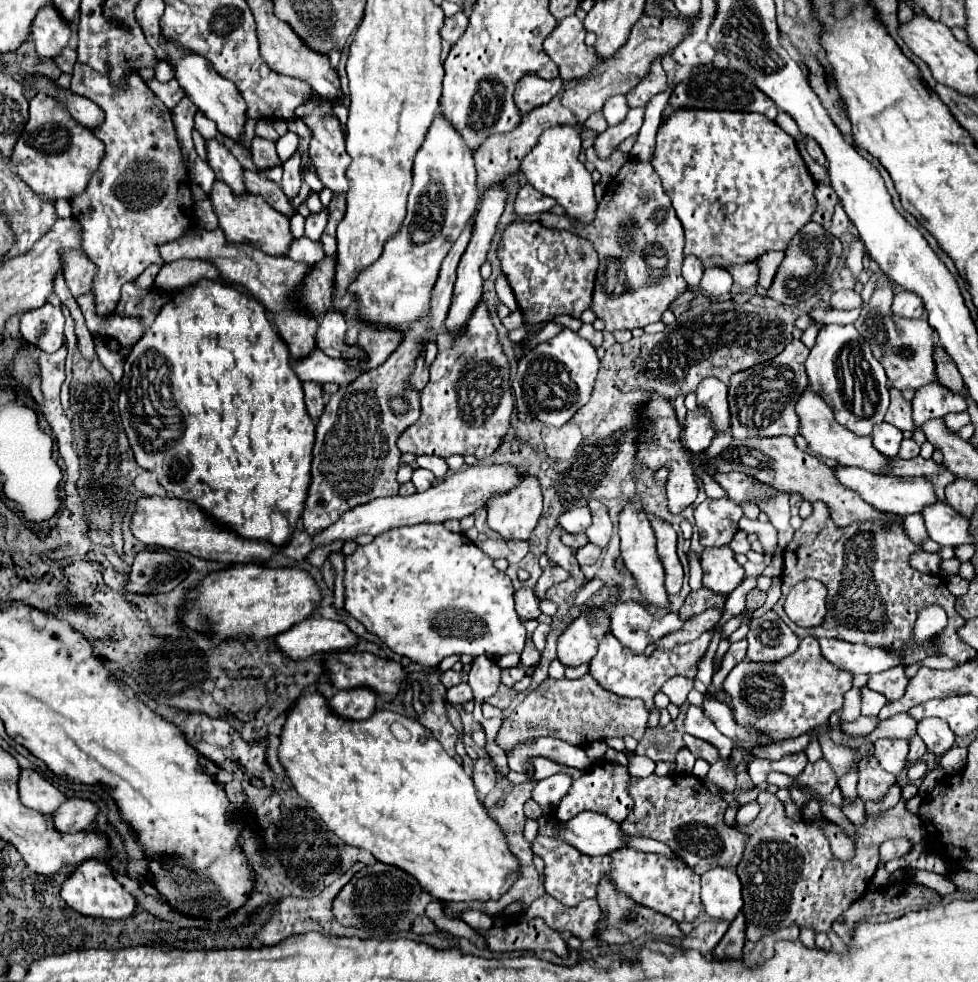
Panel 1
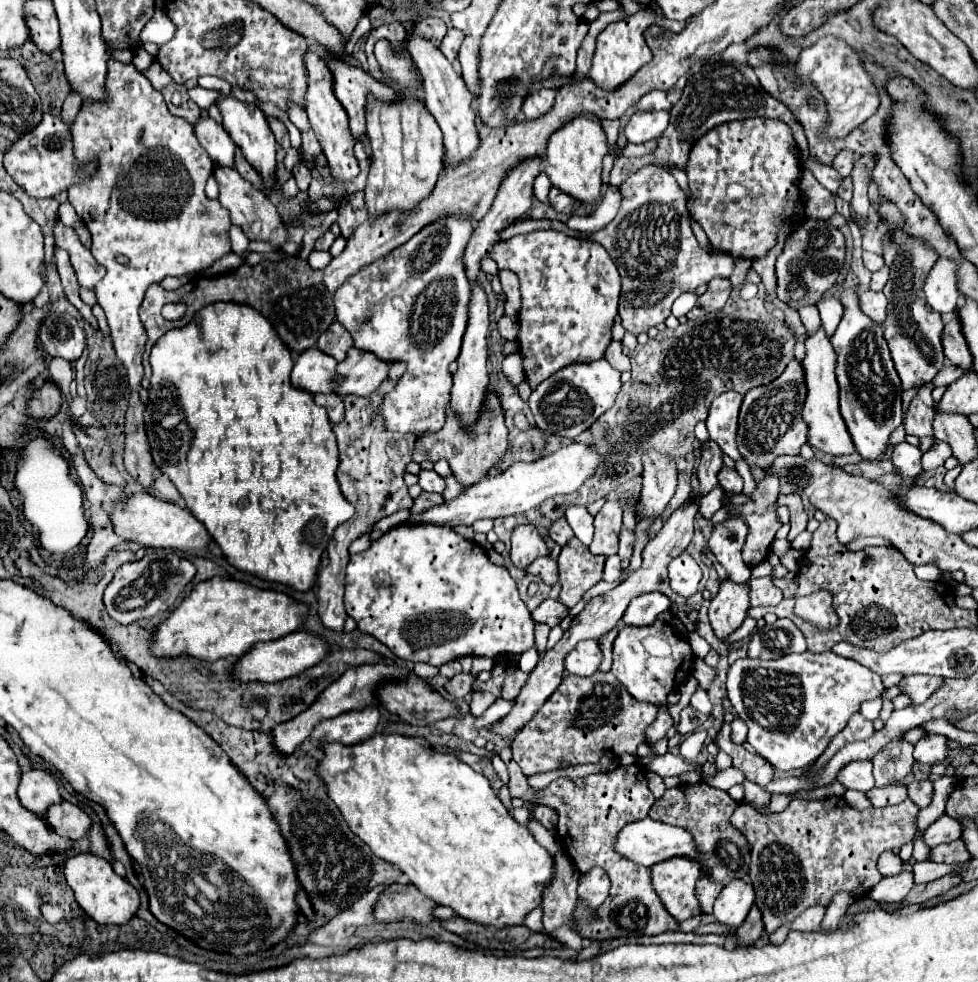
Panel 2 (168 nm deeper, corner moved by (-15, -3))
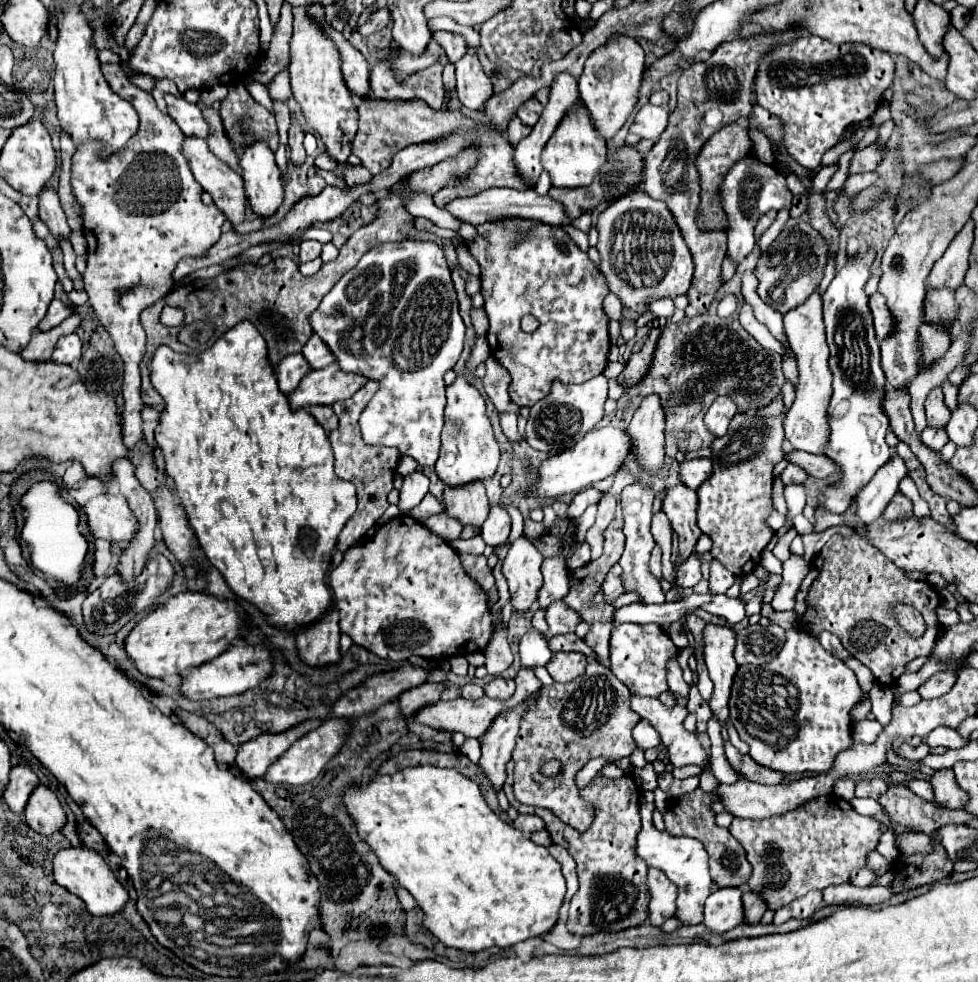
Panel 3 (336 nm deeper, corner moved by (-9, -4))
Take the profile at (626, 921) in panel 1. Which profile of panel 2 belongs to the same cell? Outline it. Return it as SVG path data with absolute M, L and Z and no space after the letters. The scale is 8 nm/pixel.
M504 747L500 751L502 761L508 767L510 783L510 795L512 798L520 798L526 803L538 803L554 809L558 813L558 839L562 841L568 857L572 857L572 863L576 869L584 875L594 867L600 867L610 877L610 895L604 901L604 905L590 909L586 905L576 903L576 933L580 937L588 939L614 939L618 935L658 935L666 931L676 931L678 923L676 919L664 909L662 901L658 899L656 891L652 889L652 875L650 867L636 865L634 861L628 861L626 857L620 857L614 849L616 833L638 819L648 817L650 807L654 805L654 795L648 789L646 771L642 765L620 765L618 769L610 773L600 775L588 775L584 779L584 787L574 785L570 779L560 777L552 781L544 791L536 791L528 785L526 777L522 775L520 767L512 759L510 747Z

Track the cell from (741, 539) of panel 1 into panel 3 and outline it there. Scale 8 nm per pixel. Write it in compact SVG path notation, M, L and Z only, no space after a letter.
M782 396L774 398L768 406L752 412L738 412L730 426L728 432L722 438L716 438L712 442L712 462L714 462L714 474L708 482L704 482L698 488L698 526L704 534L712 538L712 550L710 554L724 562L726 568L734 570L736 576L746 576L754 572L760 566L762 550L766 544L774 538L774 530L768 526L766 518L772 514L772 482L774 482L774 466L784 458L782 442L784 442L784 420L786 420L786 406Z

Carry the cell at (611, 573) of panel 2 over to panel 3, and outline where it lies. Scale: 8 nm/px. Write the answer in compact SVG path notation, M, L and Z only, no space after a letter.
M614 564L610 568L610 572L608 572L608 576L606 576L604 584L602 584L602 592L606 594L608 600L624 594L624 590L622 590L622 568L618 564Z

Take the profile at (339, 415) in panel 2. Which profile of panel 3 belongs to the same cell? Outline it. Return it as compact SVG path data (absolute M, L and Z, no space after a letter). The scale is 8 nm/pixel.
M310 406L306 408L314 418L318 418L318 422L326 428L326 432L332 432L338 426L338 418L332 410L332 406Z

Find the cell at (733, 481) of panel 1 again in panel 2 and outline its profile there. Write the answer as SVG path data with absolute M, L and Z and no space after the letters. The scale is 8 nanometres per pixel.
M722 467L720 473L718 473L718 483L722 489L726 491L734 491L734 493L740 493L742 491L742 477L736 473L736 469L732 467Z

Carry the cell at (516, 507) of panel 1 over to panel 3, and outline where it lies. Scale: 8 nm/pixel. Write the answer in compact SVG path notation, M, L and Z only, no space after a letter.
M520 536L512 542L506 560L502 562L502 574L508 580L512 606L516 610L528 610L530 604L536 600L538 590L542 586L542 554L538 548Z

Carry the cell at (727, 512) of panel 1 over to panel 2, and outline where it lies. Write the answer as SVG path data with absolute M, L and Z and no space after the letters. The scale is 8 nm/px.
M740 517L726 519L714 527L710 537L710 551L716 555L718 563L726 569L732 583L746 583L750 579L750 569L742 561L742 545L746 539L748 527Z

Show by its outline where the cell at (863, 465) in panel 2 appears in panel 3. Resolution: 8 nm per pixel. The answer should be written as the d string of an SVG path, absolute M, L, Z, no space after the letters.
M790 452L786 454L788 462L794 462L810 472L814 478L828 478L838 472L838 464L834 464L826 454L810 454L810 452Z

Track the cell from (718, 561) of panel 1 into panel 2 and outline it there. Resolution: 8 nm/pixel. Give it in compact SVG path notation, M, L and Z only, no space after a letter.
M724 581L720 585L720 591L718 595L710 601L710 611L708 611L708 617L710 617L710 625L714 629L714 635L720 639L720 641L726 641L730 633L734 633L746 613L748 613L748 591L750 587L744 583L744 585L738 585L738 583L732 583L732 581Z

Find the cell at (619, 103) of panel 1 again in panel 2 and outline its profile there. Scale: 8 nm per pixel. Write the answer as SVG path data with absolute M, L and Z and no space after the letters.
M654 91L654 93L648 93L644 95L638 103L636 103L636 109L644 109L644 111L650 111L650 109L670 109L670 101L666 97L666 91Z

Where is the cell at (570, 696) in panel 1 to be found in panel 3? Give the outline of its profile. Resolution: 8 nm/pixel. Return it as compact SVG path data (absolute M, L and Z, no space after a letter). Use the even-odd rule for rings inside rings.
M596 660L588 662L586 672L566 684L554 682L552 686L540 688L538 702L526 712L516 748L514 760L514 796L532 806L544 806L554 810L558 818L576 830L590 826L592 810L588 802L582 802L580 792L574 784L574 774L592 758L620 760L630 756L636 748L632 740L632 728L640 716L630 706L630 690L612 674L608 666L600 666ZM550 760L558 760L562 770L554 776L544 776L540 768Z

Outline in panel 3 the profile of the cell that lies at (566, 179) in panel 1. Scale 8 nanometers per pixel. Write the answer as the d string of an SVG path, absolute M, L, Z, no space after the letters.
M586 110L566 114L542 152L542 166L550 174L552 186L558 188L586 188L606 162L606 140L598 136Z

